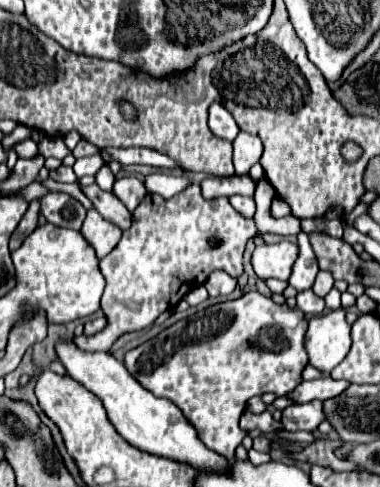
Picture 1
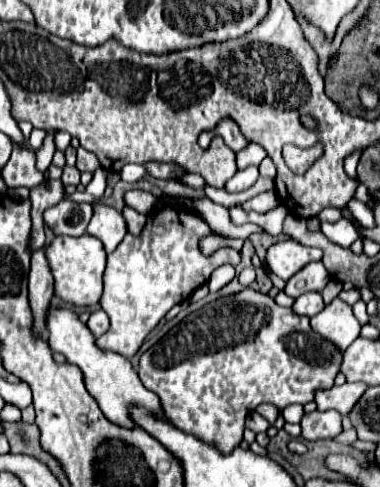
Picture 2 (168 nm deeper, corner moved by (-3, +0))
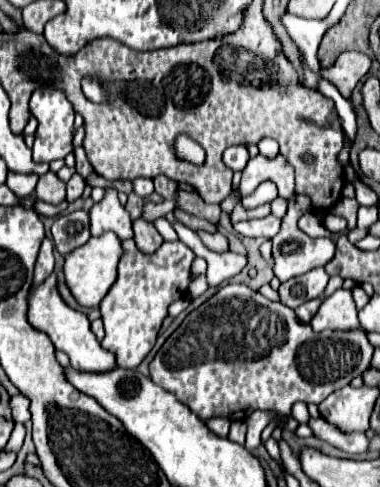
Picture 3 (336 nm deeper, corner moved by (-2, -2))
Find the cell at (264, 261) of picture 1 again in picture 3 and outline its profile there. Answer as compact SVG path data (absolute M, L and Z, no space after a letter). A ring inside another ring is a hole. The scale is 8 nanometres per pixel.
M290 196L288 198L288 212L286 216L282 218L282 228L280 232L272 238L272 256L274 256L274 274L286 282L294 276L300 276L308 270L314 270L318 266L326 266L334 252L336 252L336 244L332 238L310 238L308 234L304 234L296 222L298 218L304 214L304 212L310 212L312 210L312 202L308 200L308 196Z

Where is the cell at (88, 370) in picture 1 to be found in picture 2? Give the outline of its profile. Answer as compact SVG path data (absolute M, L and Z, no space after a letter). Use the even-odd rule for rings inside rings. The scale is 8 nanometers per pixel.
M49 310L49 316L47 316L47 330L49 330L49 346L53 352L61 352L67 362L75 364L81 368L83 376L85 376L85 386L89 390L89 394L97 400L97 404L101 406L103 414L123 426L123 428L139 428L135 422L133 422L133 416L129 414L129 408L131 406L141 406L145 408L149 414L153 414L155 418L161 418L165 420L165 414L161 410L161 400L157 398L157 394L153 394L151 390L147 390L137 372L133 370L133 366L127 366L127 368L121 368L121 362L129 362L127 358L123 358L121 354L115 354L115 352L103 352L95 346L95 338L93 334L89 332L89 328L85 324L79 322L77 314L71 312L71 310Z

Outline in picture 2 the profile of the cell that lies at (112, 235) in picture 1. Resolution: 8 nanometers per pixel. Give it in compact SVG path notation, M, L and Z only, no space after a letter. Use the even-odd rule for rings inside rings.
M95 204L93 218L87 226L87 232L91 236L99 238L103 242L107 254L111 254L117 248L117 244L123 240L123 236L127 234L127 226L125 226L121 212L117 212L111 206L105 206L105 204Z

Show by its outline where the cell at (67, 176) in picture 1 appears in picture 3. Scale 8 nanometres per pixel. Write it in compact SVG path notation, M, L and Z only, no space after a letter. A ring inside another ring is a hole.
M74 174L74 176L70 178L70 182L68 182L68 202L78 200L78 198L82 196L82 192L84 192L84 186L86 186L84 178L78 176L78 174Z

